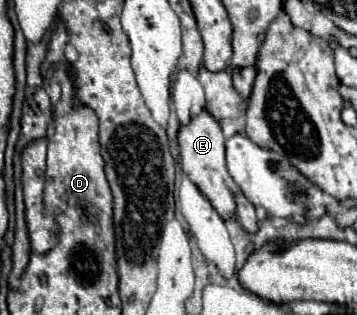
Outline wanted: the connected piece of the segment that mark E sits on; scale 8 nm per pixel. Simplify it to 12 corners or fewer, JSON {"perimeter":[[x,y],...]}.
{"perimeter":[[202,110],[178,132],[184,174],[222,220],[240,188],[226,170],[226,138]]}

